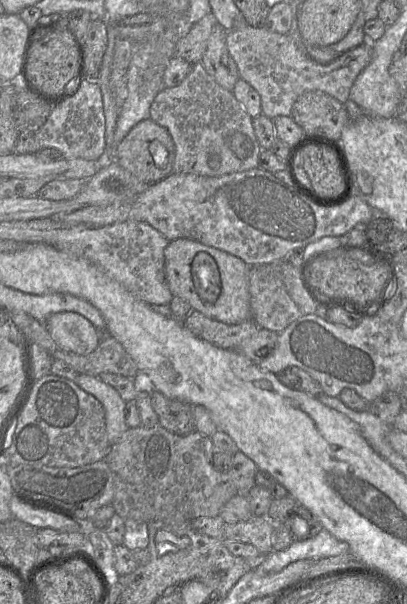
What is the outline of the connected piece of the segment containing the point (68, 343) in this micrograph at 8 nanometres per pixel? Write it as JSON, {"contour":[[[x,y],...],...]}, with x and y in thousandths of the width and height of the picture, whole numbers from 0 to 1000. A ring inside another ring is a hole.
{"contour":[[[184,517],[128,520],[111,540],[135,568],[155,579],[214,588],[248,566],[248,551],[216,528]]]}

